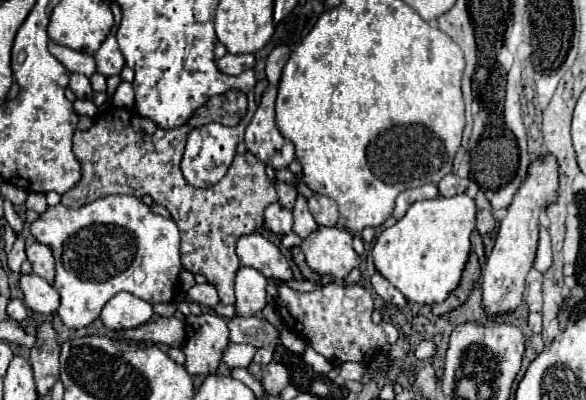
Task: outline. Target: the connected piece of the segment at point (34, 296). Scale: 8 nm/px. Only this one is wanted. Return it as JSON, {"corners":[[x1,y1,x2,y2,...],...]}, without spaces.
{"corners":[[22,274,20,290,24,294,24,304,40,314,54,314,60,304,58,292,38,274]]}

